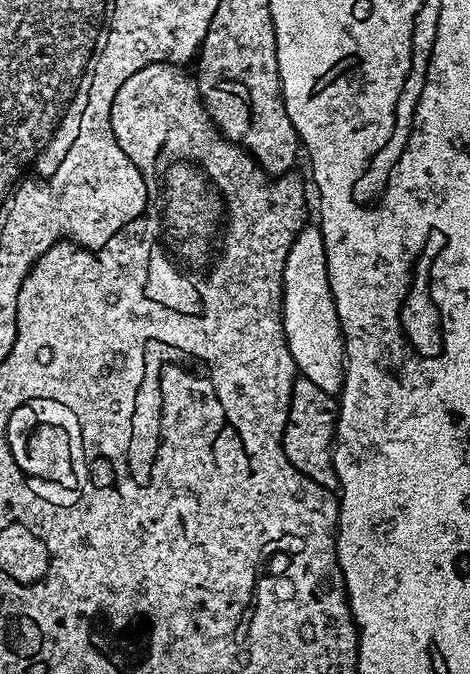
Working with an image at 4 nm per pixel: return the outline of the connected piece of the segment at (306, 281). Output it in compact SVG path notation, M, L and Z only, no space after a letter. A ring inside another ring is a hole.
M306 226L296 235L290 254L284 267L284 333L288 339L290 352L296 363L299 375L314 382L318 390L330 392L334 372L338 370L338 354L344 354L344 333L340 331L340 319L336 313L336 303L332 297L332 288L328 284L328 253L324 251L324 235L316 226Z

